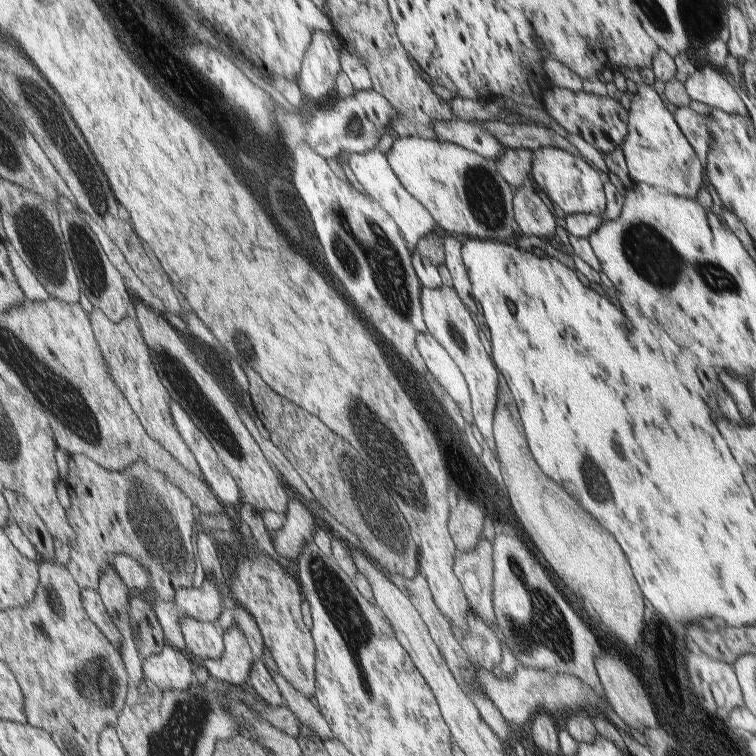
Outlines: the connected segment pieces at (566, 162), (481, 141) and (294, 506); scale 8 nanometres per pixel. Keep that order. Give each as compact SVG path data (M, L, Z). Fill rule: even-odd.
M540 147L532 151L531 174L540 190L556 203L566 216L572 214L593 214L601 217L606 208L600 174L582 158L561 148Z
M452 117L448 122L435 121L438 140L462 146L482 158L495 159L505 152L504 146L479 122L464 122Z
M290 495L286 514L286 524L280 532L272 534L274 548L278 554L291 564L296 564L306 540L310 540L317 529L312 509L304 506L298 498Z

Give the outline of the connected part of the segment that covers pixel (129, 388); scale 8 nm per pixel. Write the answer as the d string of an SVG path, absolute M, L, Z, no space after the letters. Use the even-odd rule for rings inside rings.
M94 308L92 314L92 324L96 328L96 336L102 344L102 352L104 358L108 362L108 374L110 378L116 382L116 386L122 390L122 394L126 396L128 404L132 406L132 410L136 412L138 420L144 426L144 430L148 436L158 442L162 448L165 448L170 454L194 476L194 479L204 481L204 474L194 458L194 454L190 452L190 448L186 446L184 440L180 436L180 432L174 426L172 420L172 412L170 412L170 399L168 391L164 388L156 367L152 362L150 351L148 350L146 341L140 332L135 317L126 316L122 318L118 324L112 322L108 318L106 312Z

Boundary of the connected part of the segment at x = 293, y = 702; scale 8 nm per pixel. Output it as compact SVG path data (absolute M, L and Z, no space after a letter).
M269 670L269 673L272 675L281 692L284 704L294 712L294 716L296 716L298 722L302 726L311 728L322 740L333 738L332 731L326 719L322 716L318 708L312 704L310 699L300 694L279 671Z

